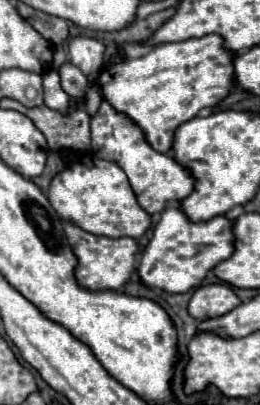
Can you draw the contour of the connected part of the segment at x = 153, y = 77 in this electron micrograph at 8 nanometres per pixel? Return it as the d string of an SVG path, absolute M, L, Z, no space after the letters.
M208 34L202 38L190 38L184 42L170 42L154 46L142 58L126 58L122 64L104 66L98 78L100 94L118 110L128 114L146 134L150 146L158 152L168 152L172 148L174 132L180 124L192 120L202 108L212 108L224 100L234 88L234 54L224 48L224 38L218 34Z

